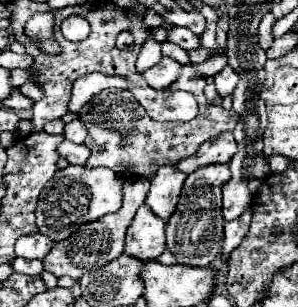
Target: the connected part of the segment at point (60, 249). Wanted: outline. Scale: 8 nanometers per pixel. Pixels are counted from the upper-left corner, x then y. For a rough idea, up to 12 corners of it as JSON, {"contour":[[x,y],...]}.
{"contour":[[149,179],[123,183],[123,207],[85,223],[43,259],[55,277],[81,279],[123,253]]}

